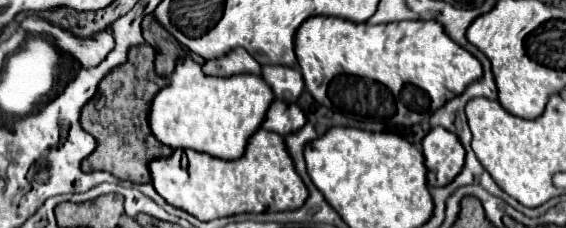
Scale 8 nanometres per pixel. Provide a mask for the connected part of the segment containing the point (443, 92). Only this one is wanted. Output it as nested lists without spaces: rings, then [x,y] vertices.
[[[308,18],[296,34],[296,56],[308,92],[322,106],[336,112],[352,112],[366,120],[412,126],[428,120],[448,100],[460,96],[472,82],[482,78],[482,64],[458,46],[434,20],[404,20],[392,24],[356,24],[344,18]]]

